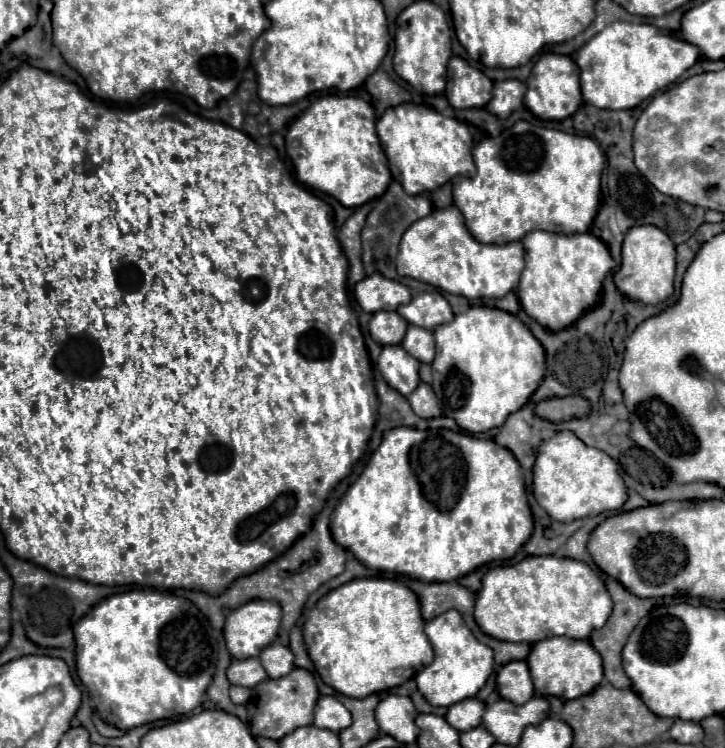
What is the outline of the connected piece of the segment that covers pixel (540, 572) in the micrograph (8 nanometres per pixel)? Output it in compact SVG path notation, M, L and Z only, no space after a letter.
M527 556L515 566L497 566L483 576L483 588L477 594L473 616L479 628L497 640L535 644L551 636L587 640L593 630L601 628L607 622L611 608L611 596L603 580L585 562L557 556Z

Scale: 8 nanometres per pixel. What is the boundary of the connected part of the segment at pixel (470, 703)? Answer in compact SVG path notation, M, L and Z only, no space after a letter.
M467 698L463 702L457 702L455 706L451 706L445 714L445 718L449 718L449 724L455 726L455 730L463 732L463 730L471 730L475 726L481 724L481 716L483 716L485 704L477 698Z

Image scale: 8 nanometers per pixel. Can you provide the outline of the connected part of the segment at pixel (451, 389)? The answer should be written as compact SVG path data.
M473 306L467 312L455 316L453 322L435 328L437 356L433 360L433 390L439 398L439 406L445 416L453 418L459 428L479 434L491 428L503 426L507 416L517 412L527 404L531 394L539 388L545 374L545 352L539 340L531 334L531 330L513 314L489 308L489 306Z

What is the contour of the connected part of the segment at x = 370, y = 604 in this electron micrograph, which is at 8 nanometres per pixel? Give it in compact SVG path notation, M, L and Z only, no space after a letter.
M357 578L315 604L303 626L303 638L327 686L351 698L365 698L401 686L433 662L423 626L419 598L407 586L391 578Z

